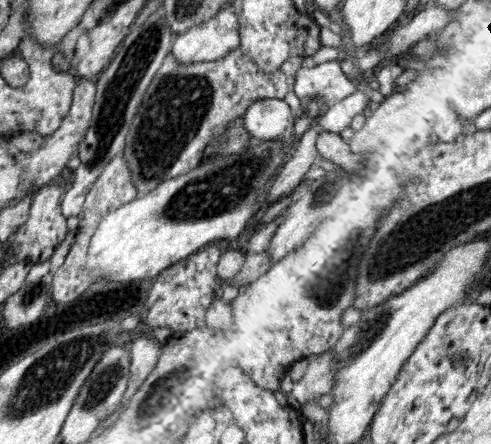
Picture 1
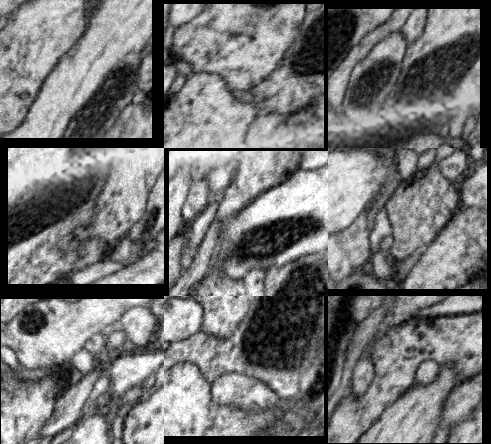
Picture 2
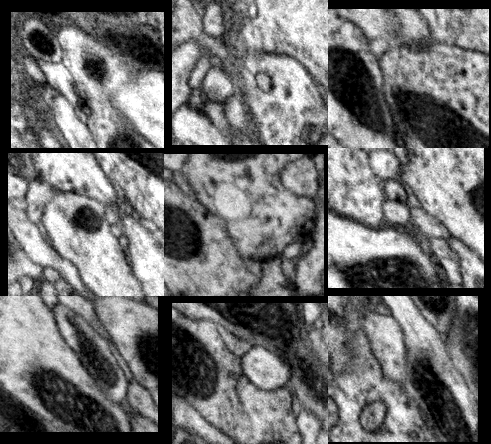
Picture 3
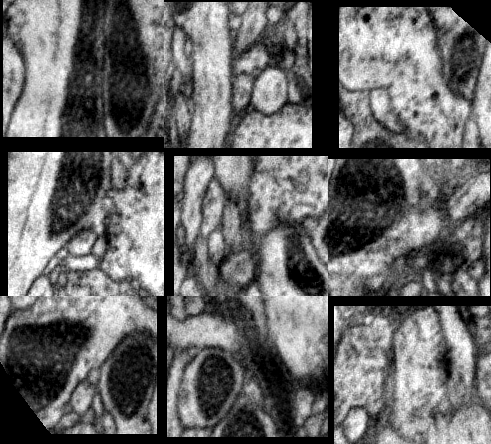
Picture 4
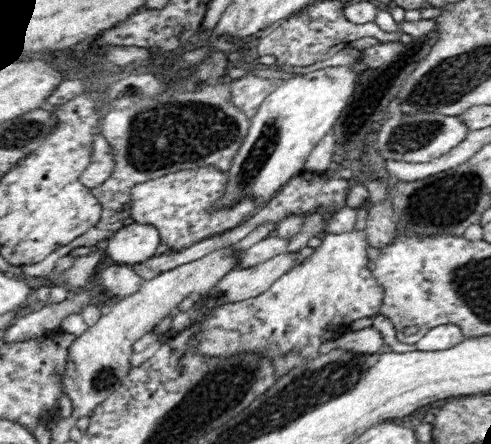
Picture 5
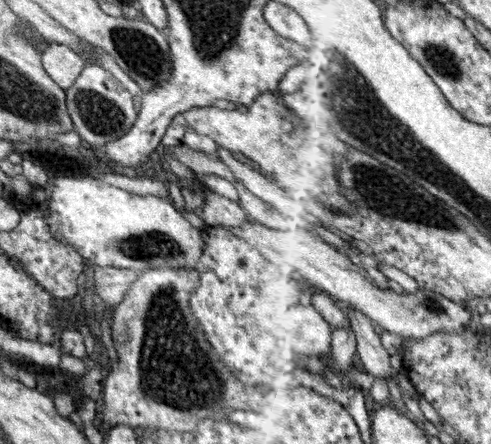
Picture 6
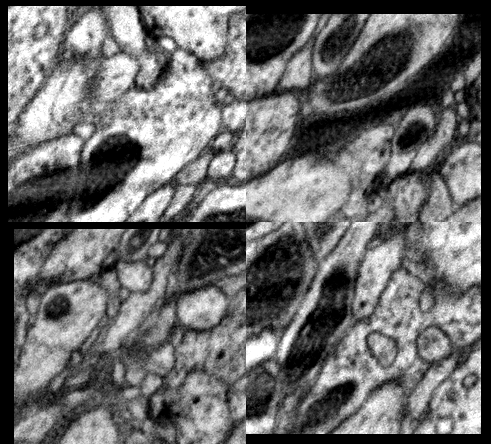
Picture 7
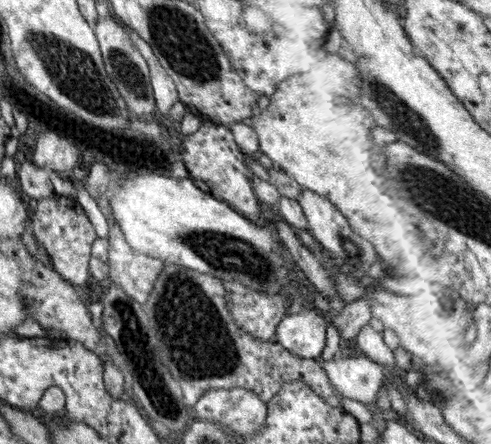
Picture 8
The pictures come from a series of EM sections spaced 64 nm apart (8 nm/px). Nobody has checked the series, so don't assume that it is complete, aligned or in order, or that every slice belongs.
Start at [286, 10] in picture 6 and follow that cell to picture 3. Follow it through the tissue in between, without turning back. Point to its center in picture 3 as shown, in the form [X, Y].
[301, 177]

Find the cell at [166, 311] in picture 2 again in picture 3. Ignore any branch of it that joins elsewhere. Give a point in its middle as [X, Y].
[265, 369]

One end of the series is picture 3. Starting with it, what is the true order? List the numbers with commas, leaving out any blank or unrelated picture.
3, 7, 1, 8, 2, 5, 4, 6

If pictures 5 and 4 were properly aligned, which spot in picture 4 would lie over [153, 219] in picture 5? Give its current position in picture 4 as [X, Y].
[282, 117]

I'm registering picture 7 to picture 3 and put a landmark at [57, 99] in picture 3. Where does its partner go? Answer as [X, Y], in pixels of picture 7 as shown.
[392, 192]

